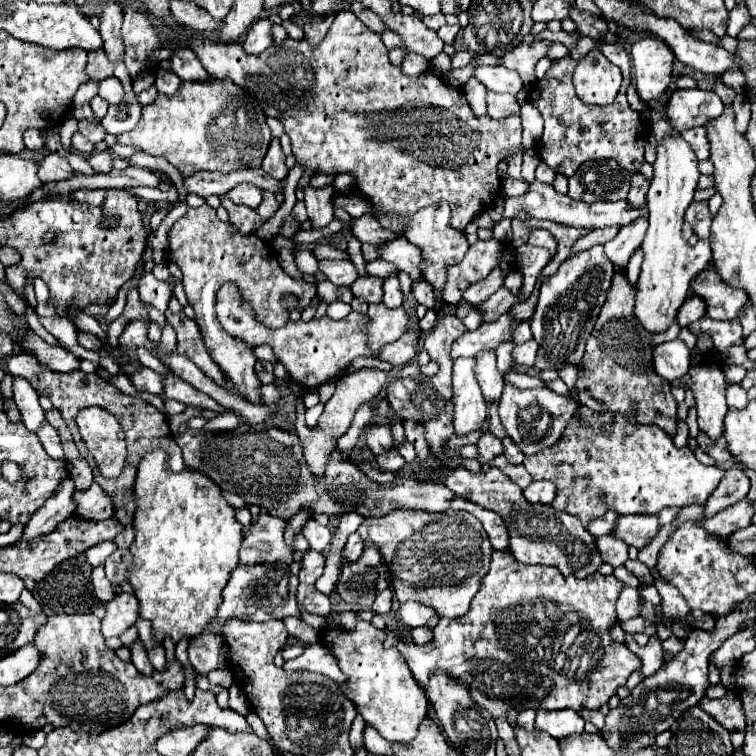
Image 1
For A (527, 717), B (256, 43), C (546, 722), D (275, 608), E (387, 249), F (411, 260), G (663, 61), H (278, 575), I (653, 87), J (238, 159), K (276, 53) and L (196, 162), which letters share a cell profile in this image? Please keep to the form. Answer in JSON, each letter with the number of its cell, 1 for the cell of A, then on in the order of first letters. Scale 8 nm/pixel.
{"A":1,"B":2,"C":3,"D":4,"E":5,"F":5,"G":6,"H":4,"I":6,"J":7,"K":8,"L":7}

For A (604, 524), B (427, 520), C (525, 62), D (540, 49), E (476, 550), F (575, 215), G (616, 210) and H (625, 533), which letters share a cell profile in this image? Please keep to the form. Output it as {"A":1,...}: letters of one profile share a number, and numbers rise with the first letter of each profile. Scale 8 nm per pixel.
{"A":1,"B":2,"C":3,"D":3,"E":2,"F":4,"G":4,"H":5}

